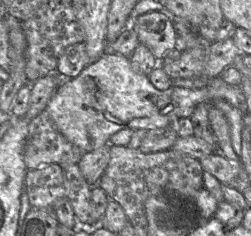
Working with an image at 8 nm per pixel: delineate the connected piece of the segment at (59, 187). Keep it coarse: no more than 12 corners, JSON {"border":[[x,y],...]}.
{"border":[[62,166],[29,169],[31,207],[53,208],[66,197]]}

